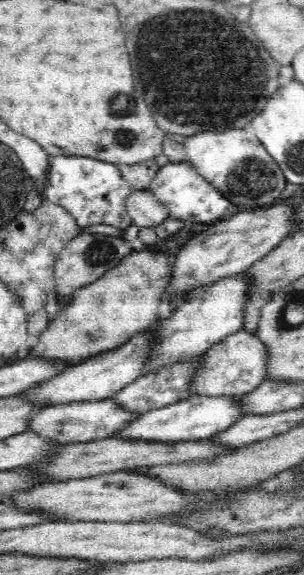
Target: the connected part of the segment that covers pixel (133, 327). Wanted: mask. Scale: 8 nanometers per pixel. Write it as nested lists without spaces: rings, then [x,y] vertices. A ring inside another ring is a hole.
[[[146,248],[134,250],[100,279],[76,289],[70,303],[62,306],[54,320],[49,321],[46,332],[39,337],[38,345],[32,347],[31,355],[36,356],[36,359],[46,359],[53,363],[78,365],[99,353],[126,345],[134,335],[151,329],[158,321],[162,293],[170,283],[170,273],[172,258],[168,254],[150,252]]]

